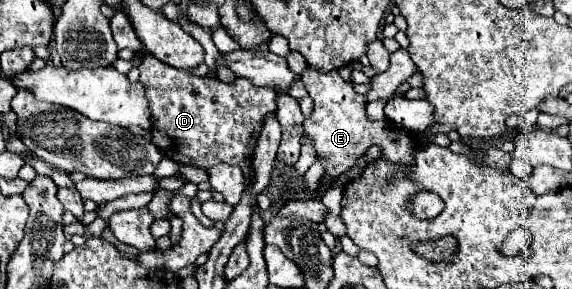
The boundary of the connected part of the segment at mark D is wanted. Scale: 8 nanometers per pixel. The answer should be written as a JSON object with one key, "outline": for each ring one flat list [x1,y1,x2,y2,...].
{"outline":[[149,55,143,57,139,71,153,113,153,143,179,163,201,169,217,161,239,165,251,153,251,133,259,131,263,117,275,111,277,93,271,87,255,87,247,79,235,79,226,86,217,78,197,77,193,69,175,69]]}

